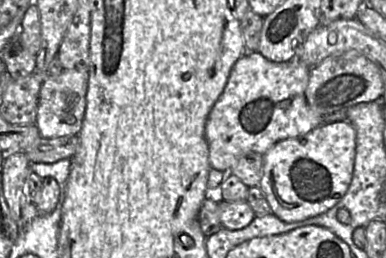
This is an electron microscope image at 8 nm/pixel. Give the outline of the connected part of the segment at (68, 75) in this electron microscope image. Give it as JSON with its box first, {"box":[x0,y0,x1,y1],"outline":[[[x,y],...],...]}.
{"box":[36,69,88,138],"outline":[[[63,69],[59,76],[46,77],[39,93],[36,119],[41,137],[57,138],[79,134],[86,111],[88,82],[87,69]]]}

